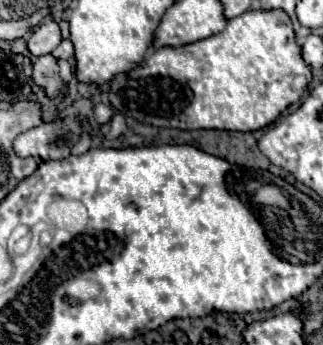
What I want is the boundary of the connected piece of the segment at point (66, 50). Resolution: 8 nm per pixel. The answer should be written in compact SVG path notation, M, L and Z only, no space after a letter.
M62 40L62 44L52 52L56 58L62 58L62 60L74 60L74 48L72 48L72 42L70 40Z

